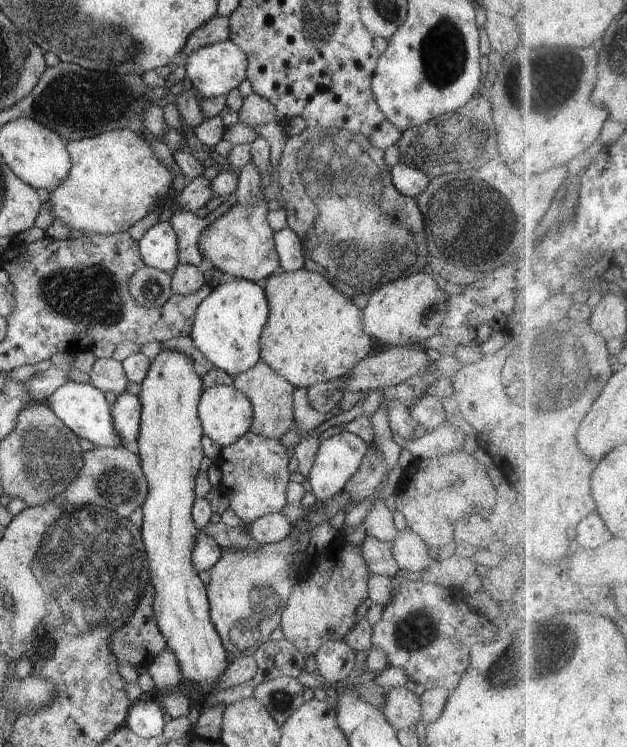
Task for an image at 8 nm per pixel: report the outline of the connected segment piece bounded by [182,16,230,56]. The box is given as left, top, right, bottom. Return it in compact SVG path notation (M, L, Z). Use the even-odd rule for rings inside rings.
M214 16L204 25L194 30L186 40L182 54L188 56L190 52L215 44L216 42L229 41L230 38L230 20L224 16Z

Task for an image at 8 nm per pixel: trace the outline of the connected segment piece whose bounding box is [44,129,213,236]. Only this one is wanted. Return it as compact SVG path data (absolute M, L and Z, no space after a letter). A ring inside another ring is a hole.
M118 129L114 132L99 133L97 136L87 137L83 140L68 141L66 150L68 150L72 162L68 176L62 180L62 184L58 188L46 193L44 198L50 203L55 219L61 220L70 230L84 232L86 235L110 236L128 231L136 222L154 212L166 200L170 199L172 204L178 204L182 210L196 214L213 197L211 180L198 177L186 184L178 198L174 200L170 168L156 158L150 142L132 130Z

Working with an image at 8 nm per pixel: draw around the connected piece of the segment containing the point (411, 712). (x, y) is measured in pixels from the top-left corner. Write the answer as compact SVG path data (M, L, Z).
M402 686L387 688L386 704L381 712L394 731L415 729L421 720L419 696Z

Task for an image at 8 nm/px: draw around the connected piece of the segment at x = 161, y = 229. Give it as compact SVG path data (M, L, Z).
M158 222L138 241L138 251L146 266L172 274L180 264L178 240L170 222Z

